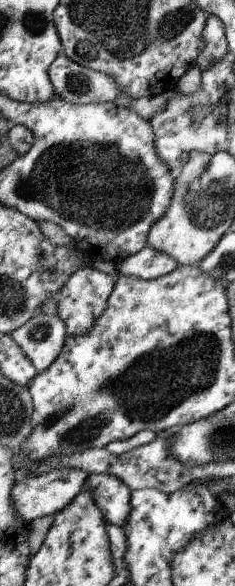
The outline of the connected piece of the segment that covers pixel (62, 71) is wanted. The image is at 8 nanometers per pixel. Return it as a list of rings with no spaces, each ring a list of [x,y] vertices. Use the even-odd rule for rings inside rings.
[[[63,53],[49,69],[49,78],[56,94],[74,105],[113,102],[124,95],[116,78],[78,65]]]

